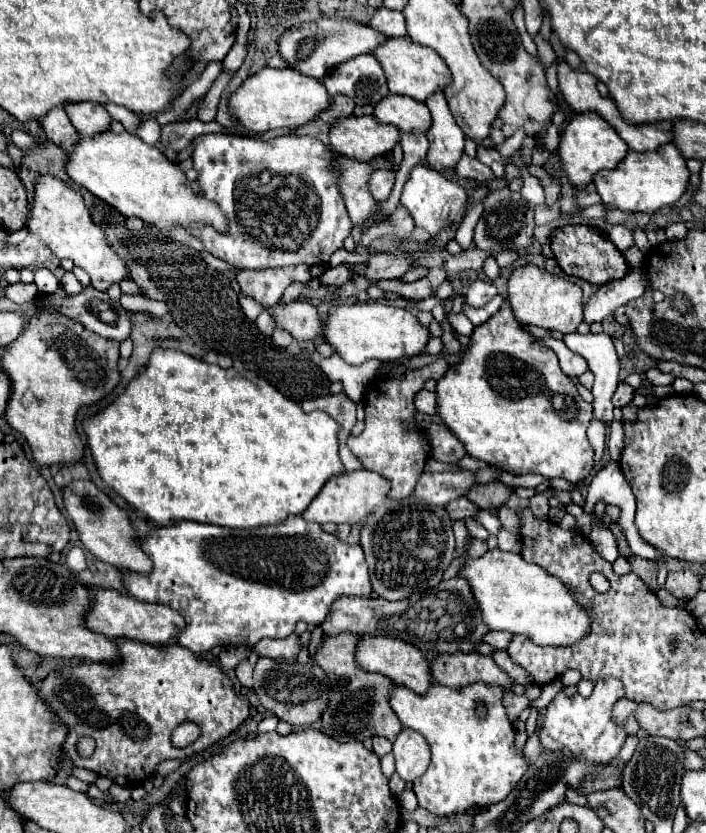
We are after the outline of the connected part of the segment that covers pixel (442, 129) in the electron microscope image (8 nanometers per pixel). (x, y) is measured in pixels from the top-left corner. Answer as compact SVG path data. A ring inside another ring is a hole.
M434 94L426 100L432 112L432 130L426 132L430 142L428 148L428 168L436 172L454 170L456 162L464 154L464 132L456 126L456 120L448 108L444 94Z

